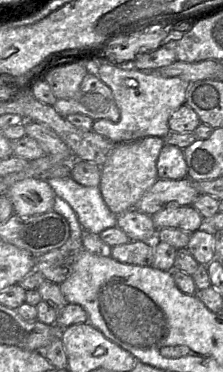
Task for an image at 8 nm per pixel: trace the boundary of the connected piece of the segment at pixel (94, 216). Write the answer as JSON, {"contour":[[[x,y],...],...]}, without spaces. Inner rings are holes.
{"contour":[[[70,176],[47,180],[55,195],[65,200],[75,211],[86,233],[99,234],[115,227],[117,215],[106,205],[99,186],[83,186]]]}

